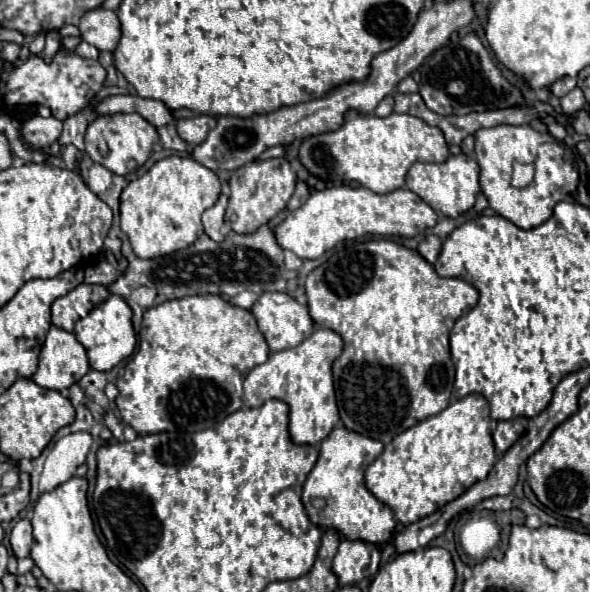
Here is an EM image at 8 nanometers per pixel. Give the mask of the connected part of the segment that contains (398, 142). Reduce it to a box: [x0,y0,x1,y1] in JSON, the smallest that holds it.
[299,110,451,194]

